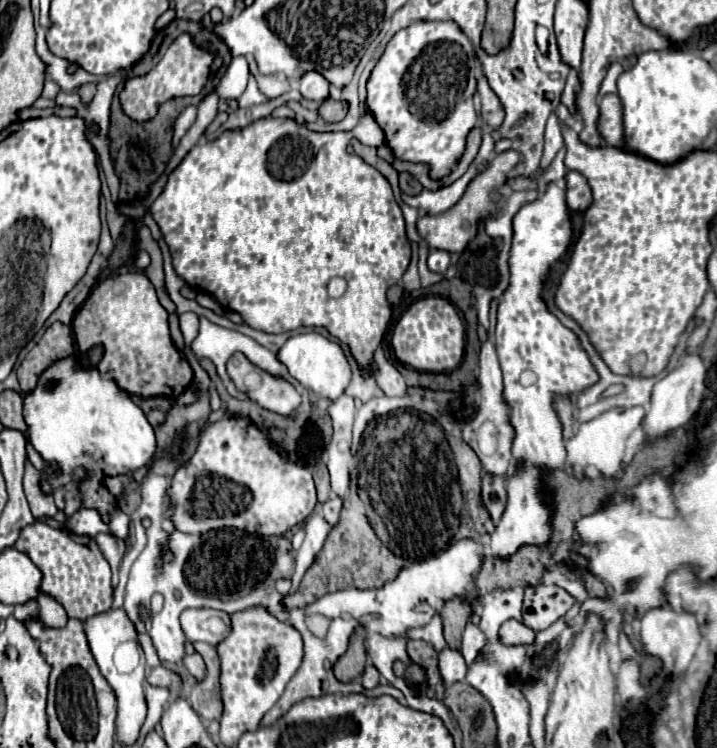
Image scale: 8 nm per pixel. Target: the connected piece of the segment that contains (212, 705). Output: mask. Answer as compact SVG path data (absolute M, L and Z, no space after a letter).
M207 674L205 680L197 682L195 690L191 690L189 702L191 702L193 710L197 710L197 714L201 718L205 718L205 720L221 718L223 704L221 704L221 696L219 696L217 674Z

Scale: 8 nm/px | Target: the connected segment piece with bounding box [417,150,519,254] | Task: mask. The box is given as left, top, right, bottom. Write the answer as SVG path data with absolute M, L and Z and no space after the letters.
M505 150L505 152L497 154L489 162L489 166L469 182L465 194L461 196L461 200L455 206L451 206L449 210L441 212L441 214L435 214L435 216L431 216L431 214L421 216L417 220L417 230L427 240L427 244L431 248L439 248L439 250L461 254L465 250L467 242L477 234L479 220L485 218L487 214L495 214L495 204L493 204L491 196L505 184L509 170L513 170L517 166L517 162L519 162L519 152L517 150Z

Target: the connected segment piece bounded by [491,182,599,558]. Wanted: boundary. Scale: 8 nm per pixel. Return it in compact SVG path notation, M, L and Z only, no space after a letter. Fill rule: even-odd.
M549 182L547 190L543 194L539 194L537 200L521 206L519 212L513 216L513 244L511 244L511 252L509 252L511 278L509 278L509 286L497 306L495 346L497 346L501 372L503 372L503 398L505 398L507 406L511 408L509 422L515 428L515 440L513 440L511 451L514 459L519 462L519 466L509 480L509 504L505 508L505 514L503 514L499 526L495 528L493 542L491 542L493 554L501 556L501 558L509 558L523 544L543 546L549 542L551 510L545 504L543 494L539 494L539 478L541 478L543 468L551 468L551 470L561 468L565 462L565 456L567 456L561 420L559 420L553 404L555 404L555 400L559 400L563 396L581 394L583 390L587 390L589 386L593 386L599 380L599 374L597 374L593 362L589 360L589 354L581 346L579 336L573 330L569 330L567 326L563 326L555 314L551 314L551 310L547 308L547 304L541 296L545 280L549 276L549 268L559 260L559 256L565 254L565 250L573 242L572 232L569 210L565 204L565 190L561 186L557 186L555 182ZM525 370L531 370L537 376L535 384L523 386L519 382L519 378Z

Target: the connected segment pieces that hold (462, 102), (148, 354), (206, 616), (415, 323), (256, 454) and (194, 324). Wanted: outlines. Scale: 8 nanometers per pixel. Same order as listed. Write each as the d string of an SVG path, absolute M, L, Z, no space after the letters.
M421 20L399 30L385 46L367 80L367 108L373 112L375 122L383 128L387 146L395 158L407 162L423 162L431 166L433 178L443 178L451 172L465 150L465 138L477 122L473 96L477 90L475 80L477 58L469 36L453 20Z
M127 272L127 274L113 274L99 282L91 296L85 300L81 310L77 310L73 318L73 332L75 334L101 334L99 344L105 348L105 358L101 360L101 370L111 376L123 390L139 398L151 396L165 396L177 398L193 380L193 370L181 352L173 346L169 336L169 322L167 312L157 300L155 286L143 272Z
M195 608L181 612L181 628L191 642L207 642L217 646L231 630L231 620L227 612L213 608Z
M441 296L417 300L399 318L391 332L391 350L395 358L419 372L447 372L459 366L465 348L465 328L455 306Z
M237 416L221 418L203 432L199 448L187 462L187 468L179 468L171 478L171 498L175 500L175 528L189 534L203 534L213 528L239 528L259 536L285 534L289 528L301 524L317 504L310 468L285 460L271 448L265 432Z
M193 312L181 314L181 332L183 332L185 342L191 344L193 338L197 336L197 332L199 332L199 316L193 314Z

